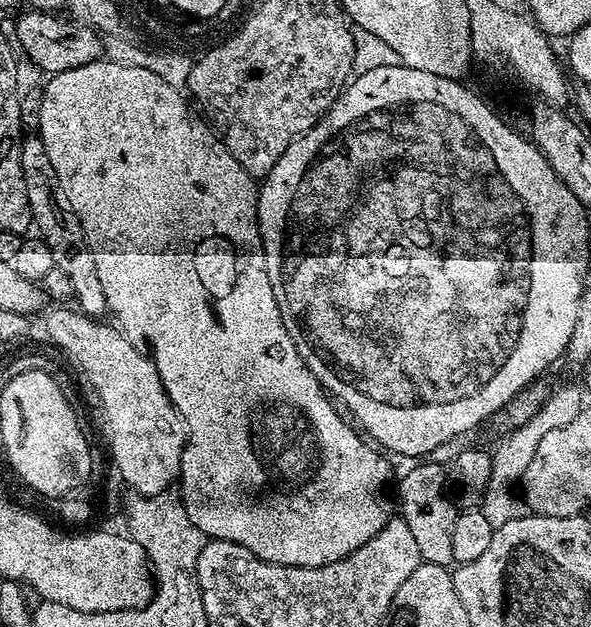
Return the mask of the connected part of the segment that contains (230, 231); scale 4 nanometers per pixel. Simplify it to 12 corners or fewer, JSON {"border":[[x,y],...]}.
{"border":[[101,58],[38,135],[188,429],[204,536],[317,568],[388,464],[304,365],[257,181]]}

